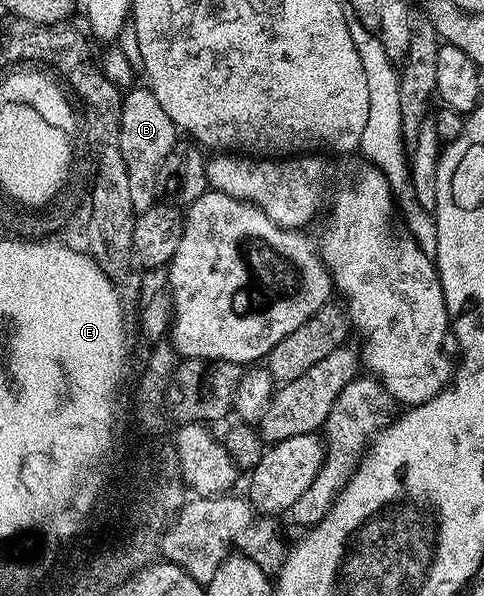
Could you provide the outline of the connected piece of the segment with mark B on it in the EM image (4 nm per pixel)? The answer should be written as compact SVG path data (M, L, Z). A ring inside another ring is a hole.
M151 88L129 89L123 95L120 112L120 146L118 155L124 161L126 181L130 184L130 202L137 211L149 210L157 201L158 187L156 177L170 151L178 145L178 131L175 124L166 116L166 108L158 104ZM129 93L129 94L128 94Z

